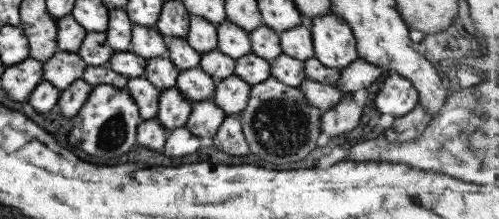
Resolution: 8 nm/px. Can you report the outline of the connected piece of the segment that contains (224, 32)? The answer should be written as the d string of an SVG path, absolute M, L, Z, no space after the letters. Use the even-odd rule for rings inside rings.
M224 19L215 26L217 42L216 47L220 53L228 55L231 59L239 59L244 54L250 53L248 31L242 31L238 25Z

